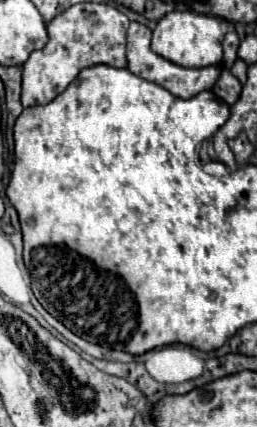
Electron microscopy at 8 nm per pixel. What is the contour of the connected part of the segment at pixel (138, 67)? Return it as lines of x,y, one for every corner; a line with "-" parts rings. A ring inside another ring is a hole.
131,22
129,26
129,32
127,32
127,68
139,76
139,78
145,78
145,80
151,80
159,86
163,86
165,90
169,90
173,96
177,98
191,98
203,90
211,90
219,72
221,72
221,66
209,66
209,68
183,68
183,66
177,66
169,60
165,60
163,56
155,54
151,48
149,48
149,42
151,42
151,30
139,22

